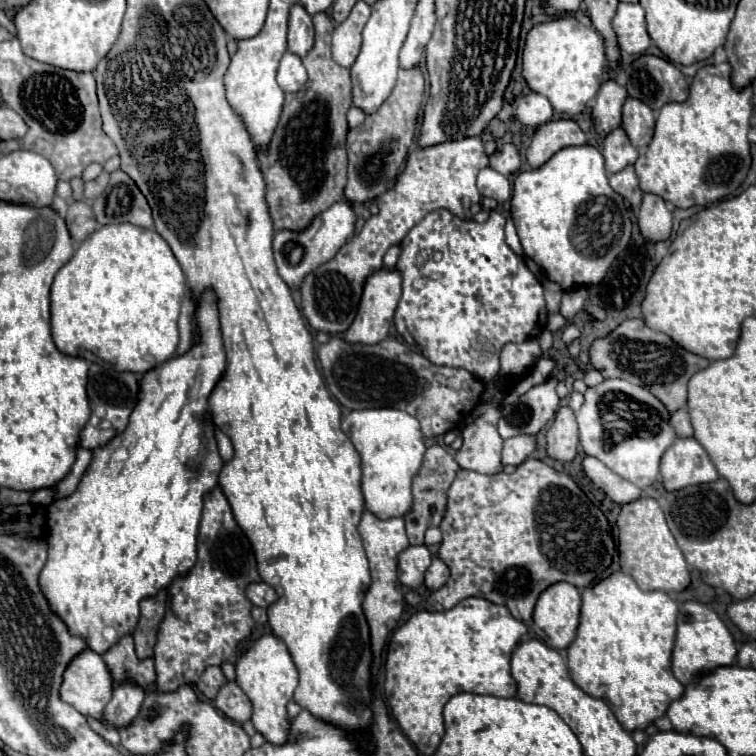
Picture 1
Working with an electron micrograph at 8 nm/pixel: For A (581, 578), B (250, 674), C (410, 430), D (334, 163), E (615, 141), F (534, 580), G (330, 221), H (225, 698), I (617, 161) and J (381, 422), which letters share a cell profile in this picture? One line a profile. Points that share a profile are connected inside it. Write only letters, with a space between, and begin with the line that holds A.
A F
B
C J
D
E I
G
H

